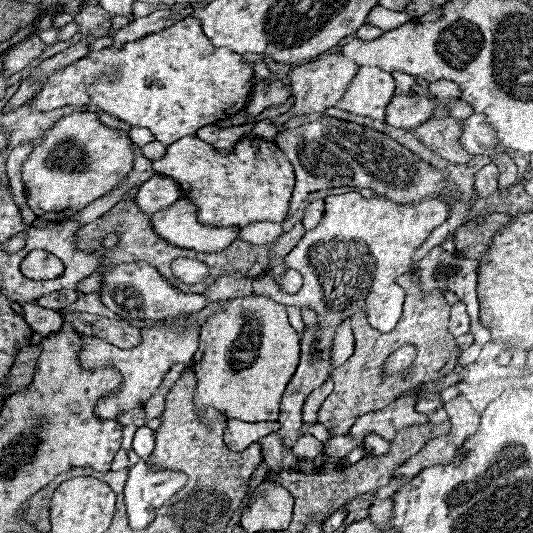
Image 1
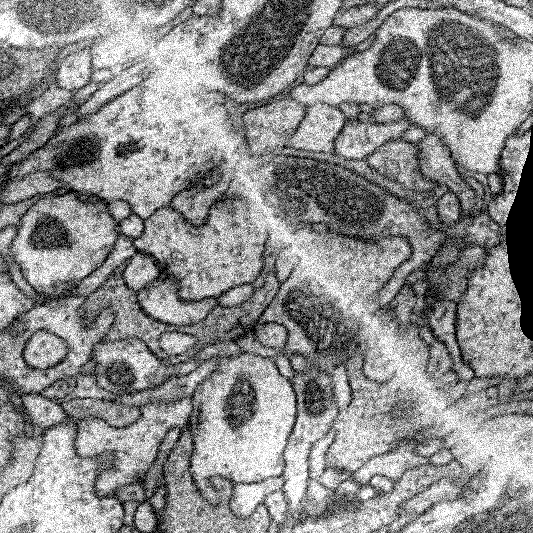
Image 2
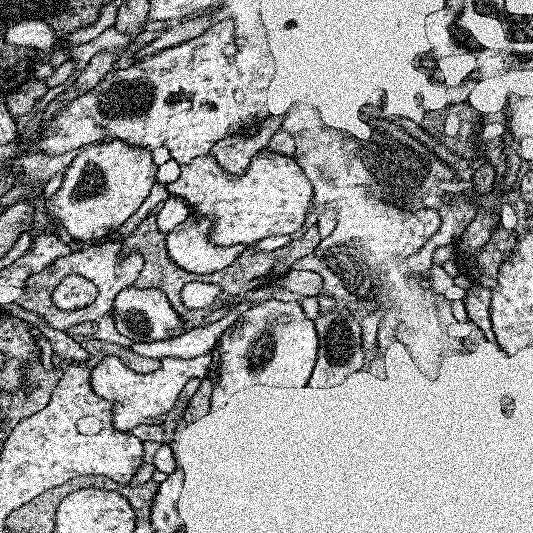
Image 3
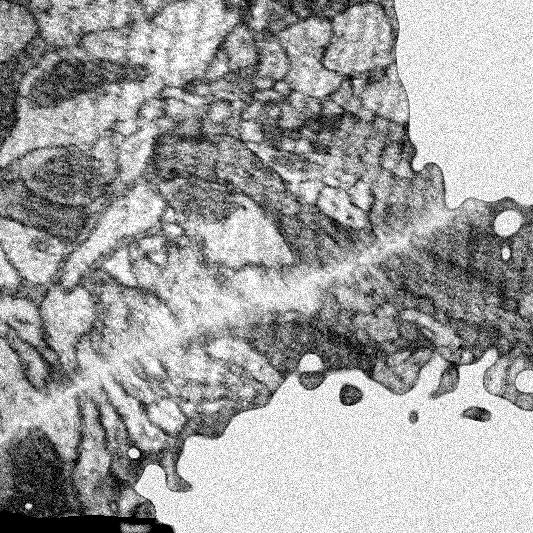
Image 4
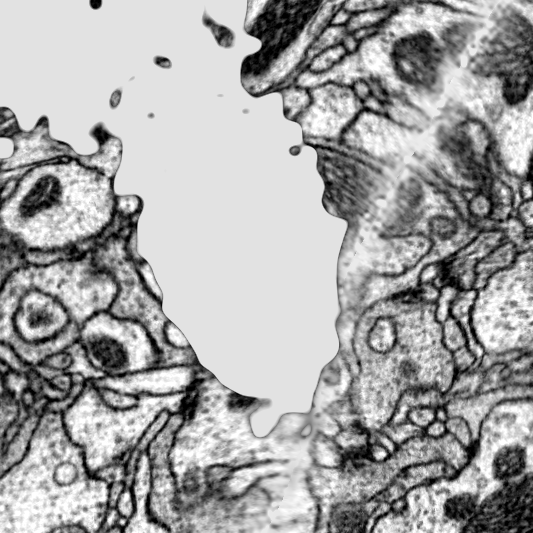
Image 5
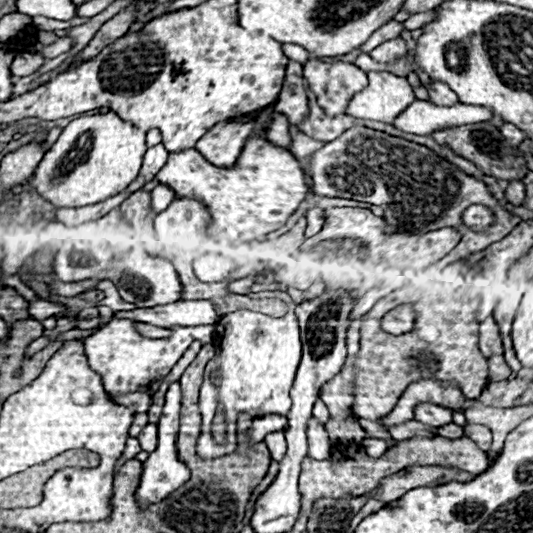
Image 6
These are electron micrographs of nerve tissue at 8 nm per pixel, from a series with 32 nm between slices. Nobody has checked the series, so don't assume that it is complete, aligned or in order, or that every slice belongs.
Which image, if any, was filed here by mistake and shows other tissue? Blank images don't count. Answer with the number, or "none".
4

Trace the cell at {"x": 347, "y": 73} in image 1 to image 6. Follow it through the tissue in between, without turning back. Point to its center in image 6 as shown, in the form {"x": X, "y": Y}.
{"x": 332, "y": 82}

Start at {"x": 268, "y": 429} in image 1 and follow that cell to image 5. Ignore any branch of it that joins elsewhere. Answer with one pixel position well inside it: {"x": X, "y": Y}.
{"x": 240, "y": 481}

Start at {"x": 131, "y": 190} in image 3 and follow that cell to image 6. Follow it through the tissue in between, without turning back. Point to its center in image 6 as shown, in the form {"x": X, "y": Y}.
{"x": 94, "y": 159}

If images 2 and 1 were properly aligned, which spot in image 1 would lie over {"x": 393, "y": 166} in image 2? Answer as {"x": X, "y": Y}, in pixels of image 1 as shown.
{"x": 439, "y": 136}

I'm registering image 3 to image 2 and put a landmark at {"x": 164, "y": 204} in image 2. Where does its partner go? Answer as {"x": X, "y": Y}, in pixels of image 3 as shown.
{"x": 204, "y": 150}

